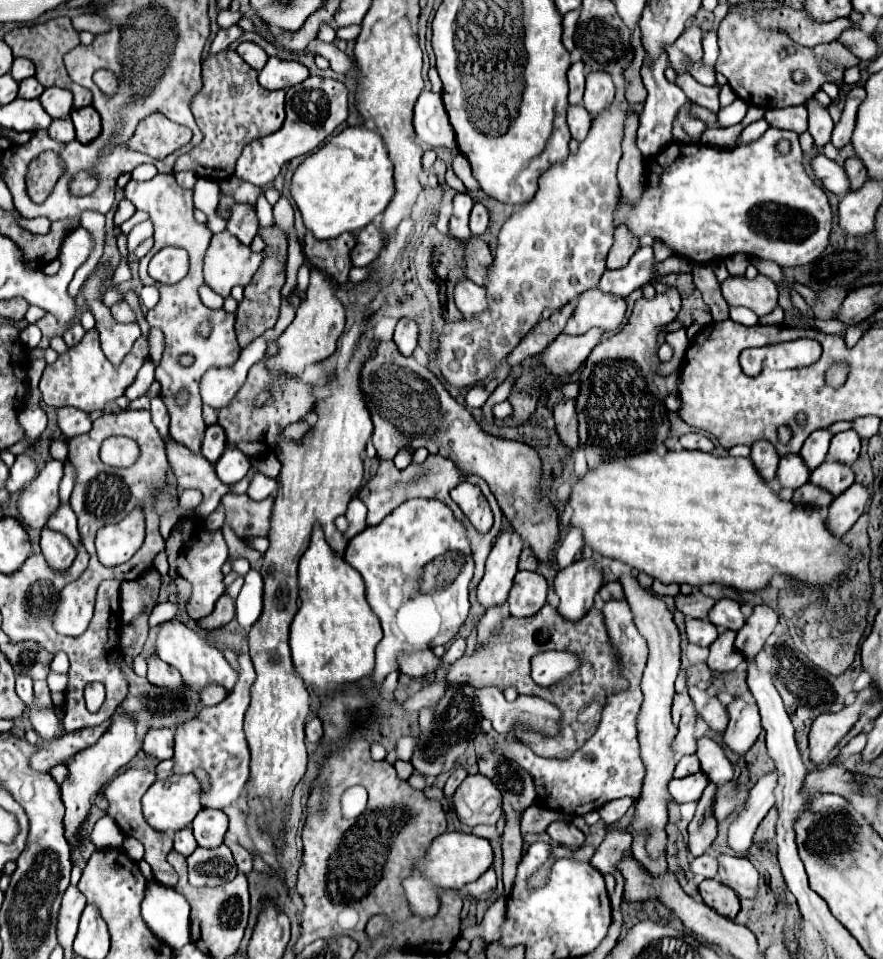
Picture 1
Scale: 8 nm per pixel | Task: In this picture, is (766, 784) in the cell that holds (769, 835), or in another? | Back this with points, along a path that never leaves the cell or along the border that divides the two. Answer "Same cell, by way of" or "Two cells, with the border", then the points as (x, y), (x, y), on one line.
Two cells, with the border (753, 845), (753, 837), (761, 821), (775, 806)

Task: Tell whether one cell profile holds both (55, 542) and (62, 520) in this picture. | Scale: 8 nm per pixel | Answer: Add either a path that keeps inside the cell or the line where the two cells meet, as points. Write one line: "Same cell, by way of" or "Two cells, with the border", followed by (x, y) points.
Two cells, with the border (48, 528), (51, 528), (53, 531), (62, 533), (65, 537), (67, 537), (67, 539), (69, 539), (69, 541), (72, 541), (72, 544), (78, 550)

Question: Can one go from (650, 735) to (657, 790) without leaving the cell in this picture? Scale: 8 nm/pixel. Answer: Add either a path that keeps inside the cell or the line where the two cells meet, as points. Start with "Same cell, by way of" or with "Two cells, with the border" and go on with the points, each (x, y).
Same cell, by way of (658, 763)

